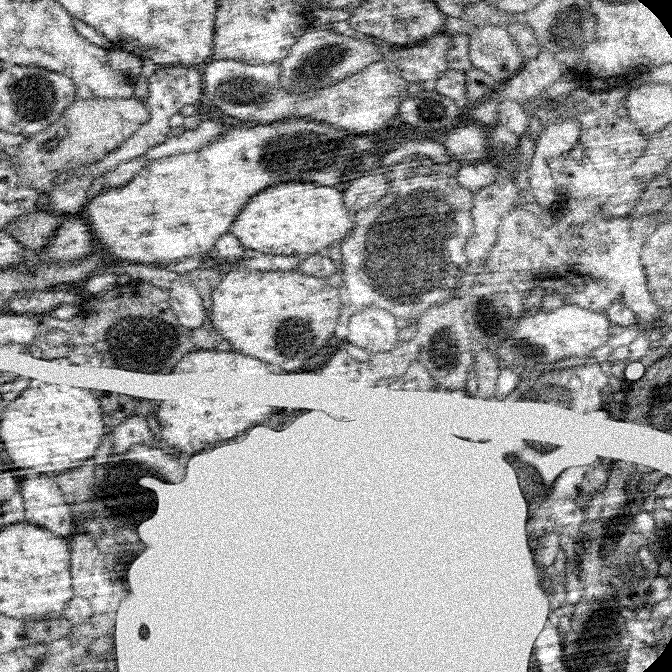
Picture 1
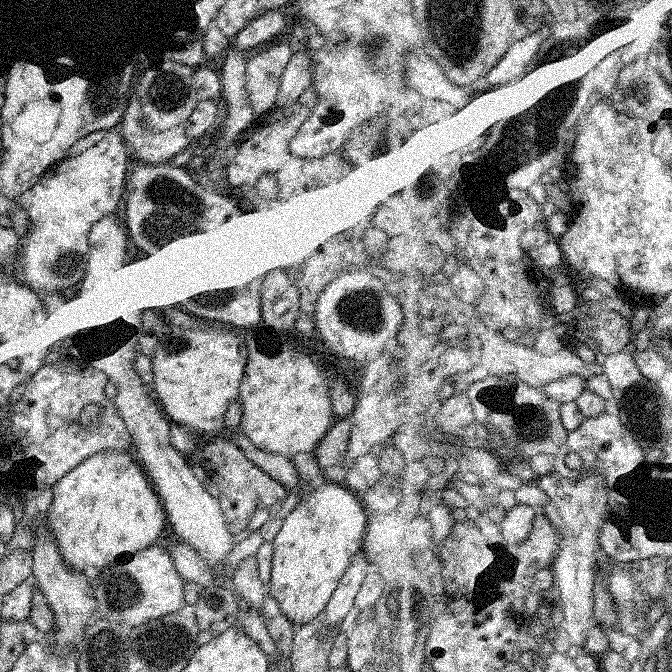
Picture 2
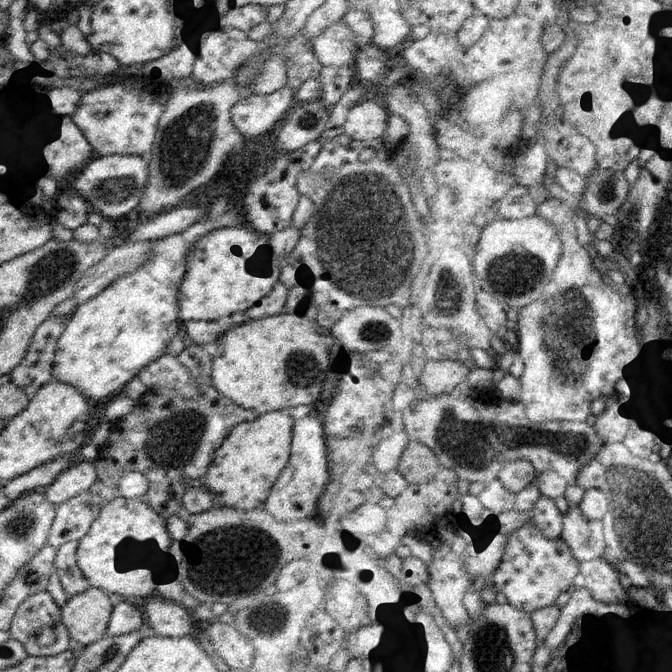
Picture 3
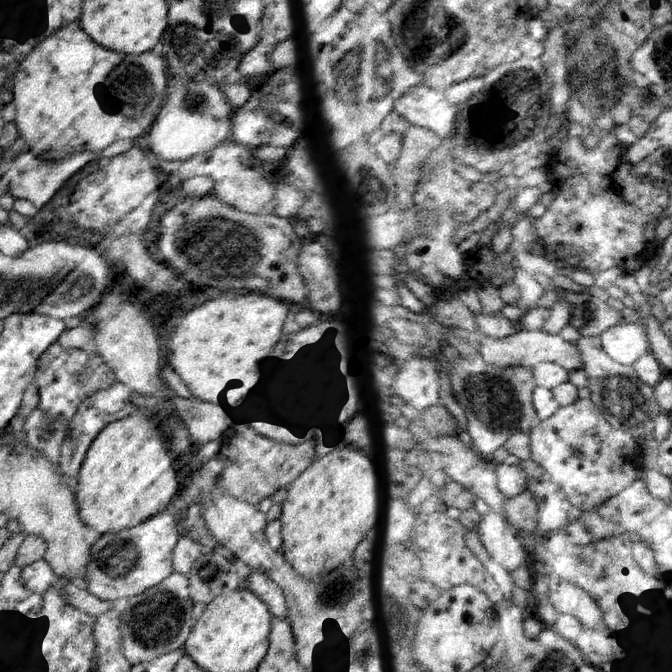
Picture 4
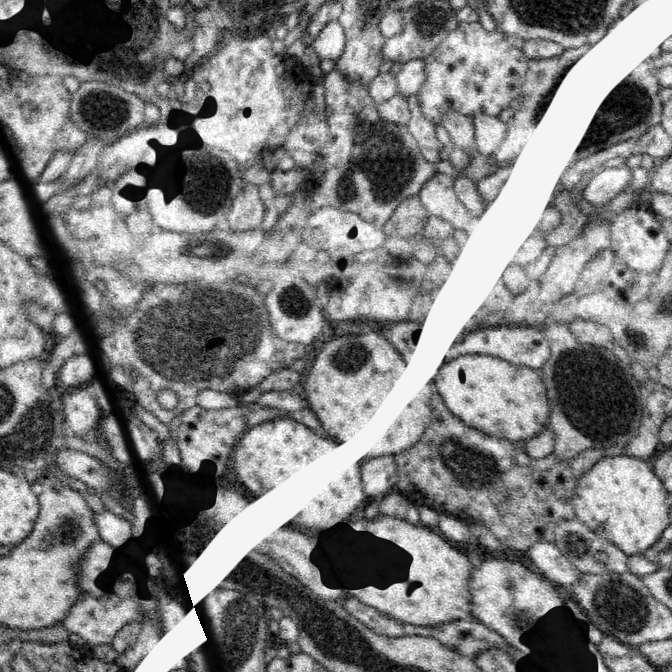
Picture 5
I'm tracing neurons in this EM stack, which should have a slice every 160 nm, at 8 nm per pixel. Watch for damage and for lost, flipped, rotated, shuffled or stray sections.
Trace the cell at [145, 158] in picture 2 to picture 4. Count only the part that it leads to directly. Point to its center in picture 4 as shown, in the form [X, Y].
[230, 165]

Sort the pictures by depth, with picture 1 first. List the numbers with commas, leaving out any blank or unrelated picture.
1, 3, 5, 4, 2

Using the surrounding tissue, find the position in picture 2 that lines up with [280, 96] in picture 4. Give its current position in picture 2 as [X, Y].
[241, 80]

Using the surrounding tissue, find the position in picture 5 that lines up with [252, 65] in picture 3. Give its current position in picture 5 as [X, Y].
[106, 477]

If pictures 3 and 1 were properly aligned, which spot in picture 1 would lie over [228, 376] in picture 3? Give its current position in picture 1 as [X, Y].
[224, 307]

